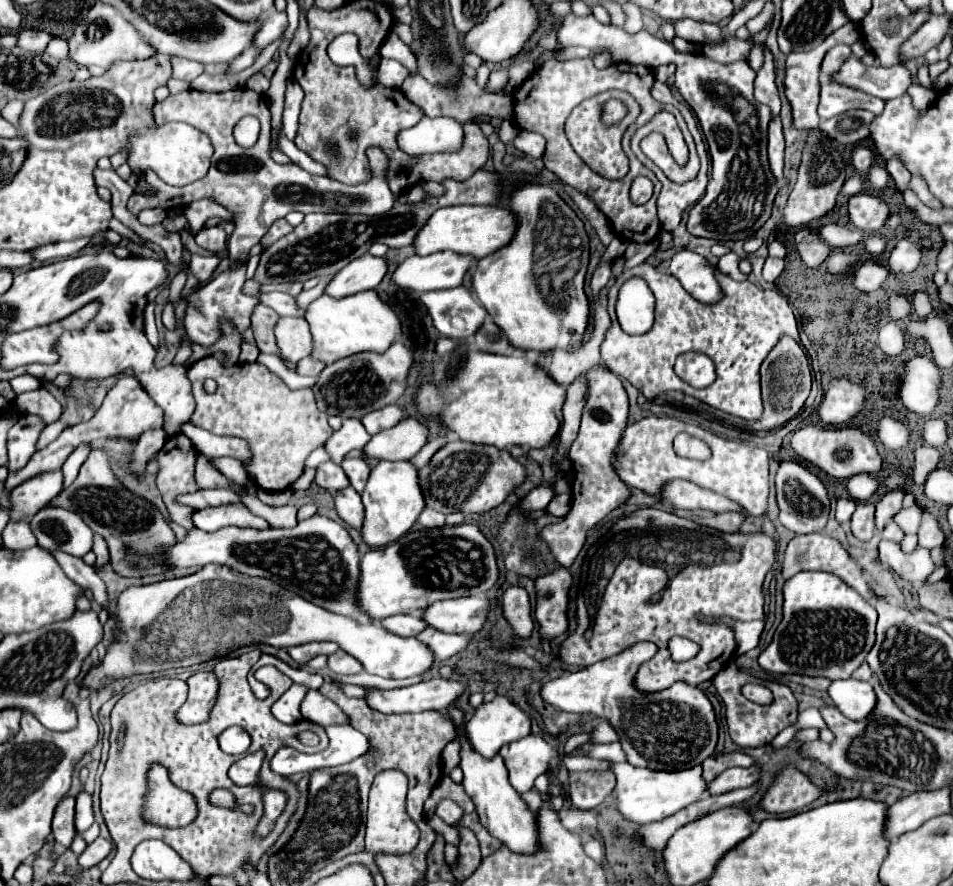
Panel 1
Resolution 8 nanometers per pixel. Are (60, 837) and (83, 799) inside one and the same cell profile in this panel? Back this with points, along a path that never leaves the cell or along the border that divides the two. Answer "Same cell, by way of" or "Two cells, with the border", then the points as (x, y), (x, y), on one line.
Two cells, with the border (76, 797), (76, 813), (74, 820), (76, 834)

